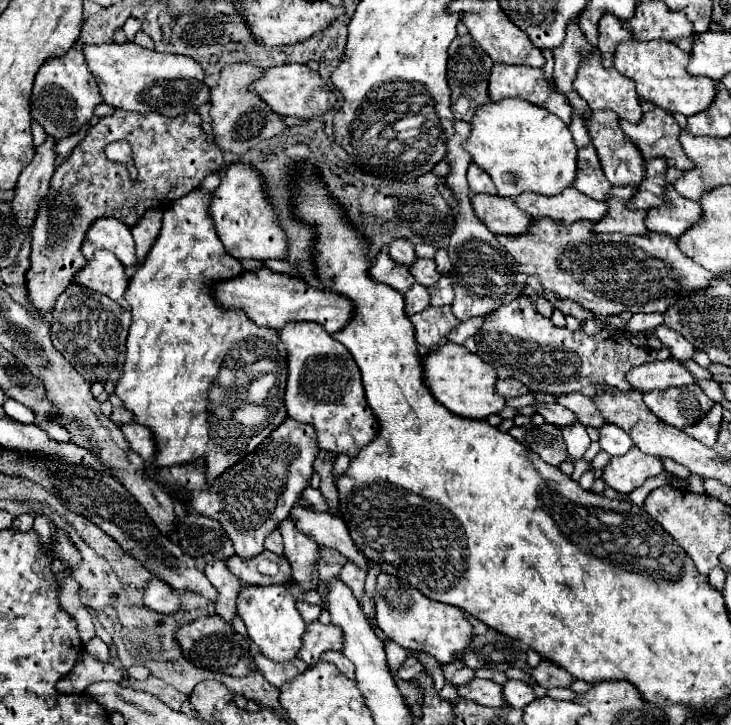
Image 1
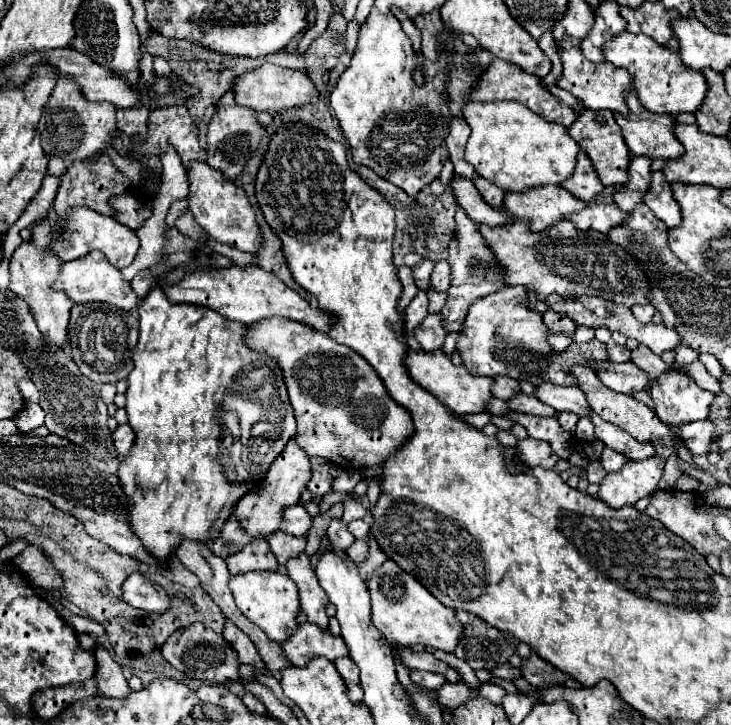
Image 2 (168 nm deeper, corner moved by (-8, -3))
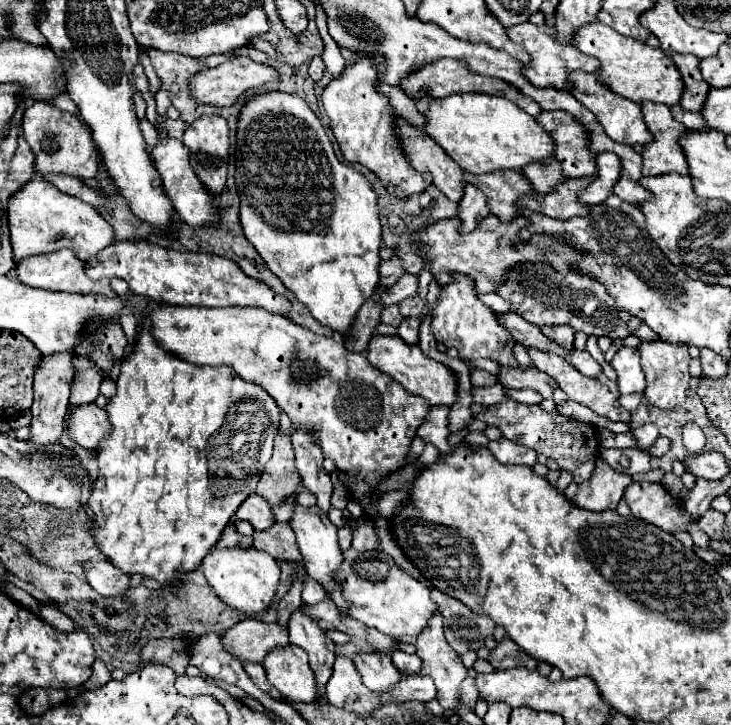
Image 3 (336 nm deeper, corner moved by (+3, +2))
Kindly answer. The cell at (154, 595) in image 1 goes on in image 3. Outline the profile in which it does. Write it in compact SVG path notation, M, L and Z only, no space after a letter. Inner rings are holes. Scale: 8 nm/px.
M93 560L85 564L87 582L101 594L101 596L123 596L129 590L131 576L121 572L109 560Z

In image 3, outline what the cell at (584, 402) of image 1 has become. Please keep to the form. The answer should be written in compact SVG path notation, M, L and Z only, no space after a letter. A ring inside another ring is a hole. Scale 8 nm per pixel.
M523 366L501 368L499 382L505 384L507 388L515 388L515 390L531 388L531 390L539 392L543 398L551 398L553 390L557 388L557 382L551 376L547 376L545 372L537 370L535 366L529 366L529 368L523 368Z

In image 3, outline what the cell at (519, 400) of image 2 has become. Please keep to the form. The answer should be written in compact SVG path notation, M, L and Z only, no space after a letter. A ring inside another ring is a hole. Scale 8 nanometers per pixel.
M495 384L489 388L475 388L475 394L473 394L473 402L485 404L485 406L495 406L505 398L507 398L507 392L503 384Z

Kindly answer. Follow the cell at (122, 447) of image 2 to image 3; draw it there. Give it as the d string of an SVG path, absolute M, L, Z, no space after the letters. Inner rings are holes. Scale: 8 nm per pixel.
M81 404L81 406L73 406L69 418L69 434L79 446L87 450L95 450L99 442L111 434L113 428L109 424L111 422L105 410L97 408L95 404Z

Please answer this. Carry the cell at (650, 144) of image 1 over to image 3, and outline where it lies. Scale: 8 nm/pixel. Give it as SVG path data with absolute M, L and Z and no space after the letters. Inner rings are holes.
M573 74L573 86L577 86L577 90L573 90L573 96L585 106L589 108L597 122L603 126L605 134L615 140L615 142L621 142L621 144L627 144L627 146L633 146L633 144L649 144L653 142L653 134L649 132L645 120L643 120L643 112L641 112L641 106L615 94L609 86L605 86L597 74Z

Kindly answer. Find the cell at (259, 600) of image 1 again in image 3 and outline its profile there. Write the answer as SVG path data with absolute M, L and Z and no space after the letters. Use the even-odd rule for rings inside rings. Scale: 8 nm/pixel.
M213 548L205 558L203 558L203 568L205 568L205 578L209 586L215 590L215 594L231 608L239 610L247 618L255 618L269 610L277 584L279 584L279 566L275 558L269 558L269 554L261 554L255 548L249 550L217 550Z

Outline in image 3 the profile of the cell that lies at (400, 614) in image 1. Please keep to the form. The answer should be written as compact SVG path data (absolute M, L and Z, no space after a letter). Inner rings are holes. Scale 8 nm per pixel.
M349 548L343 552L343 558L337 580L343 586L345 598L351 602L351 616L365 626L373 626L399 640L403 636L419 636L429 620L439 614L439 606L429 596L431 588L399 568L389 554L381 550L359 552Z

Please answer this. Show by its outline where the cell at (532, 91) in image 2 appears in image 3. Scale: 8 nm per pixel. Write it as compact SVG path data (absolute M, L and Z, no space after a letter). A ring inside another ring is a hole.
M441 58L437 62L431 62L429 66L423 66L421 70L417 70L417 74L411 74L409 78L405 78L405 82L401 82L401 88L407 94L411 94L411 96L419 96L427 88L433 98L445 98L445 96L463 94L463 92L481 92L481 94L505 96L505 98L509 98L511 102L515 102L519 108L523 108L531 116L539 116L543 112L541 106L537 106L537 102L533 98L521 94L521 90L517 90L513 84L509 84L505 80L499 80L499 78L489 78L489 76L473 74L463 60L455 60L455 58Z

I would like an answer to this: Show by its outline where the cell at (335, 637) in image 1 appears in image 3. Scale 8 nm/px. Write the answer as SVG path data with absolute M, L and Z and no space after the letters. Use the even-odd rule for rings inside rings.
M243 618L229 628L223 636L223 646L239 660L263 662L273 648L285 648L289 644L287 628L279 622L261 622L255 618Z

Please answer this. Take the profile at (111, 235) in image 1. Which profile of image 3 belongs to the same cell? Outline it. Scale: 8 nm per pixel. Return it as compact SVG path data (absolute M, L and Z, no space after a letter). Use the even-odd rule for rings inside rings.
M33 178L9 200L9 230L15 258L35 254L51 254L61 248L73 250L81 260L89 262L103 248L115 244L113 226L87 202L59 192L43 178Z

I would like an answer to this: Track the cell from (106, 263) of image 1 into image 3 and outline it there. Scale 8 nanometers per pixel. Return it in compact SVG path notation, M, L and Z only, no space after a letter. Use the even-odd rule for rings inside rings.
M59 250L53 254L43 254L43 256L33 256L33 258L23 258L17 264L15 270L17 278L31 286L31 288L43 288L51 292L69 292L69 294L93 294L93 296L105 296L105 298L117 298L113 288L109 286L109 280L91 280L85 274L85 262L73 254L73 250Z

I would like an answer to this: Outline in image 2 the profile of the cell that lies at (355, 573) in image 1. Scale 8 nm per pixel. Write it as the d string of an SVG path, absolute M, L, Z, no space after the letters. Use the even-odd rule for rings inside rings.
M356 539L356 541L352 543L352 547L348 547L346 553L348 553L348 557L350 557L354 563L360 563L360 561L364 561L366 555L368 555L368 543L362 541L362 539Z

